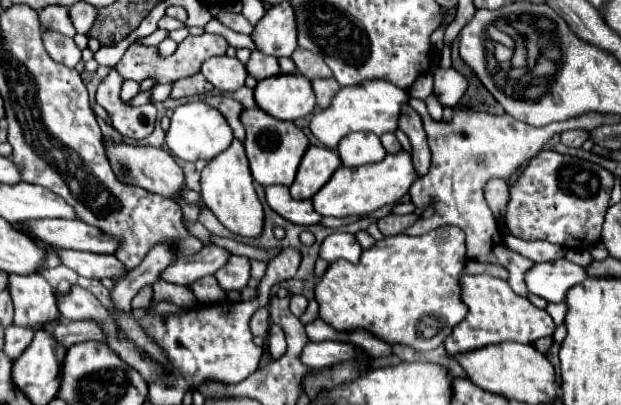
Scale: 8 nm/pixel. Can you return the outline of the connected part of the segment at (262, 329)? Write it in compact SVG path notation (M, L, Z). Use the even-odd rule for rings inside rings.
M262 307L258 309L252 319L250 319L250 331L258 337L266 337L268 335L268 309Z

